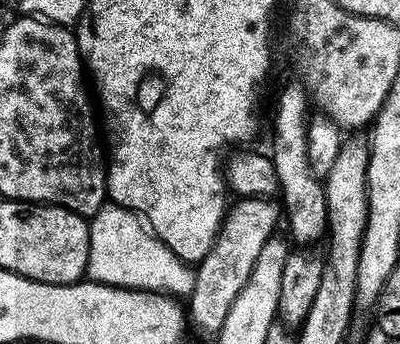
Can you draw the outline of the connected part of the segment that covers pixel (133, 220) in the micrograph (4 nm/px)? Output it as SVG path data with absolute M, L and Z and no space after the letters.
M117 205L103 206L90 223L90 256L87 276L105 287L122 287L125 291L193 292L196 271L172 253L149 226L133 211Z

